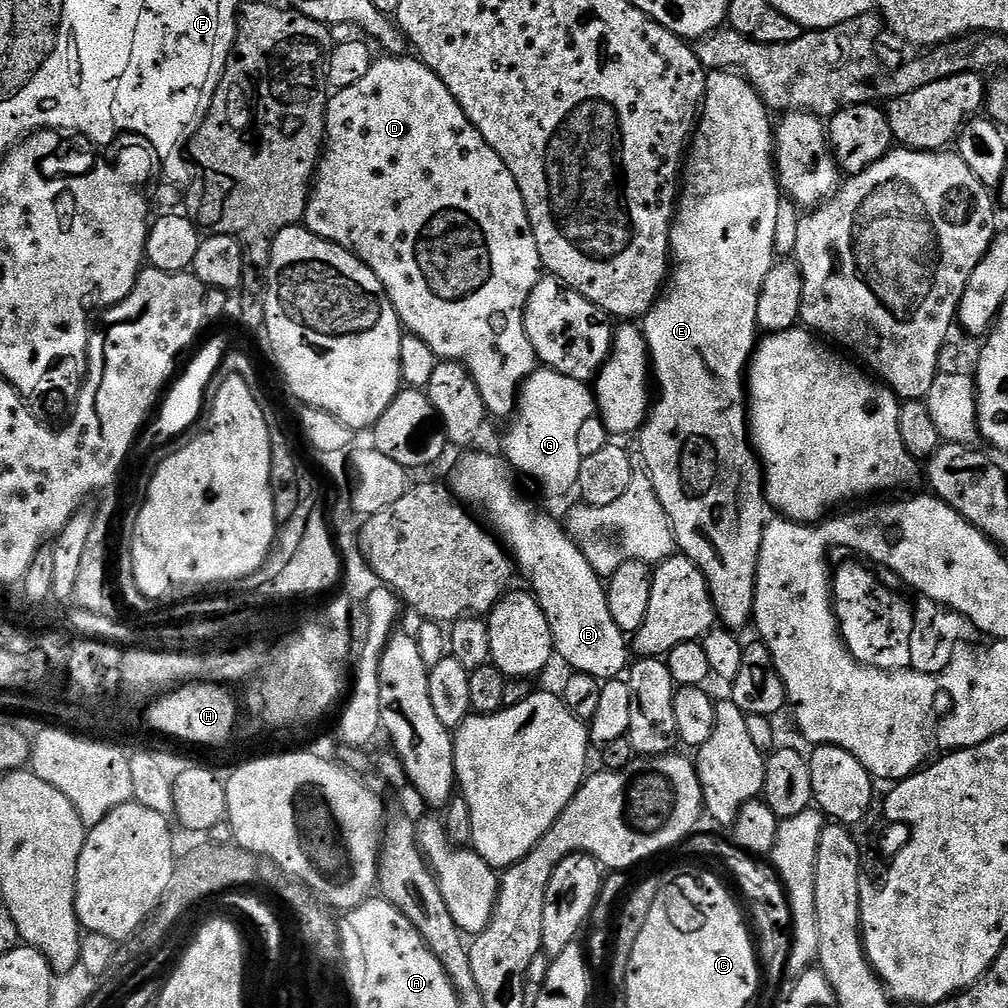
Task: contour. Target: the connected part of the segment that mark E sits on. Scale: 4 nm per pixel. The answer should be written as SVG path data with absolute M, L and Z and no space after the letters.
M708 72L708 81L704 91L704 102L700 109L698 123L690 141L690 151L682 168L682 187L678 192L678 203L674 213L672 238L670 241L670 275L656 303L642 317L644 341L648 344L648 359L654 384L660 387L660 397L651 401L648 418L638 433L639 451L646 458L646 466L650 478L654 482L654 490L658 494L658 502L662 502L662 510L672 523L676 535L676 547L687 556L708 583L712 601L716 607L719 623L729 630L739 630L753 623L754 598L756 597L756 571L758 558L762 550L764 525L769 523L770 516L766 511L764 498L764 469L760 467L760 459L756 456L750 439L748 423L748 402L746 399L746 373L756 351L758 343L758 298L762 294L762 286L766 282L766 274L770 274L772 265L777 259L774 242L774 226L778 226L778 206L782 199L782 189L778 183L776 161L774 159L774 120L770 110L762 102L762 98L754 90L750 81L744 79L739 72Z

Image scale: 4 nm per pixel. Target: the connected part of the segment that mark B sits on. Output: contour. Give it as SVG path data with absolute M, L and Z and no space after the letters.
M468 450L463 453L464 456L460 461L457 462L456 465L452 468L452 473L446 477L446 482L448 486L452 489L452 495L456 497L459 503L467 506L473 513L479 514L486 521L487 527L491 529L493 533L498 537L501 544L504 545L509 556L512 557L515 567L518 569L519 575L520 572L522 575L528 579L527 587L531 589L534 593L536 601L542 606L542 610L546 614L546 618L550 622L550 630L552 631L552 642L554 645L554 652L557 657L560 656L565 660L566 663L572 667L571 671L573 673L581 672L582 674L586 674L587 676L593 676L595 680L601 682L607 682L610 680L617 679L621 675L620 672L629 667L630 659L628 660L628 652L630 656L630 644L626 641L626 633L623 632L621 628L619 628L614 622L614 617L610 615L610 606L608 605L608 590L605 584L605 581L598 575L594 569L590 566L590 562L587 558L584 557L584 551L579 548L576 544L575 540L572 539L571 536L568 535L565 525L563 523L560 524L556 520L551 520L550 517L547 516L544 512L539 512L538 509L535 508L534 505L531 504L530 501L527 500L526 497L520 493L520 488L516 485L516 479L518 479L517 473L514 471L511 464L508 463L507 459L503 455L497 454L495 456L492 452L472 452L476 450Z

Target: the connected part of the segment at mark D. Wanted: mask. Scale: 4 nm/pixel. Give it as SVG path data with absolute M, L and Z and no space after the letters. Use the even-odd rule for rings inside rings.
M388 54L383 58L385 60L373 59L370 70L366 70L364 77L359 82L354 82L354 86L346 86L331 93L328 101L326 143L316 169L308 208L304 211L303 227L318 238L342 246L347 252L354 253L366 266L370 266L370 270L378 274L401 325L411 335L422 338L422 342L426 342L426 346L430 346L430 350L434 350L441 361L455 360L471 374L489 417L511 417L516 410L521 384L538 367L534 346L530 346L526 338L524 311L526 302L542 275L538 242L534 242L530 218L526 214L518 182L514 182L514 174L510 174L506 162L498 158L486 138L482 138L470 118L466 118L454 94L446 90L443 82L421 60L408 54Z

